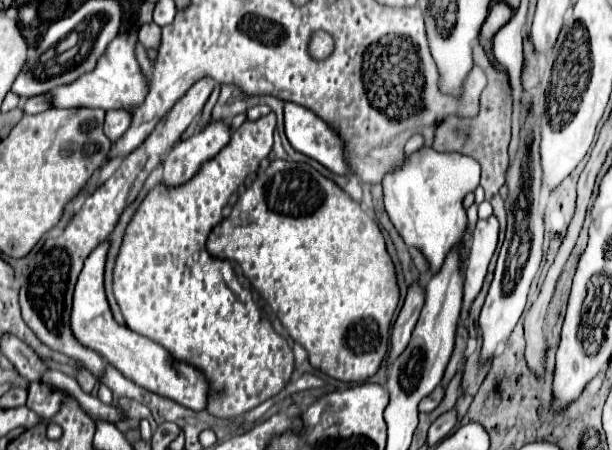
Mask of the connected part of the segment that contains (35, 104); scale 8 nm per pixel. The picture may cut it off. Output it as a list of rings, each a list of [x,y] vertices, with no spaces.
[[[48,93],[46,95],[36,95],[36,97],[30,97],[24,105],[24,111],[28,115],[34,115],[34,113],[42,113],[42,111],[48,111],[52,109],[52,105],[48,103]]]

